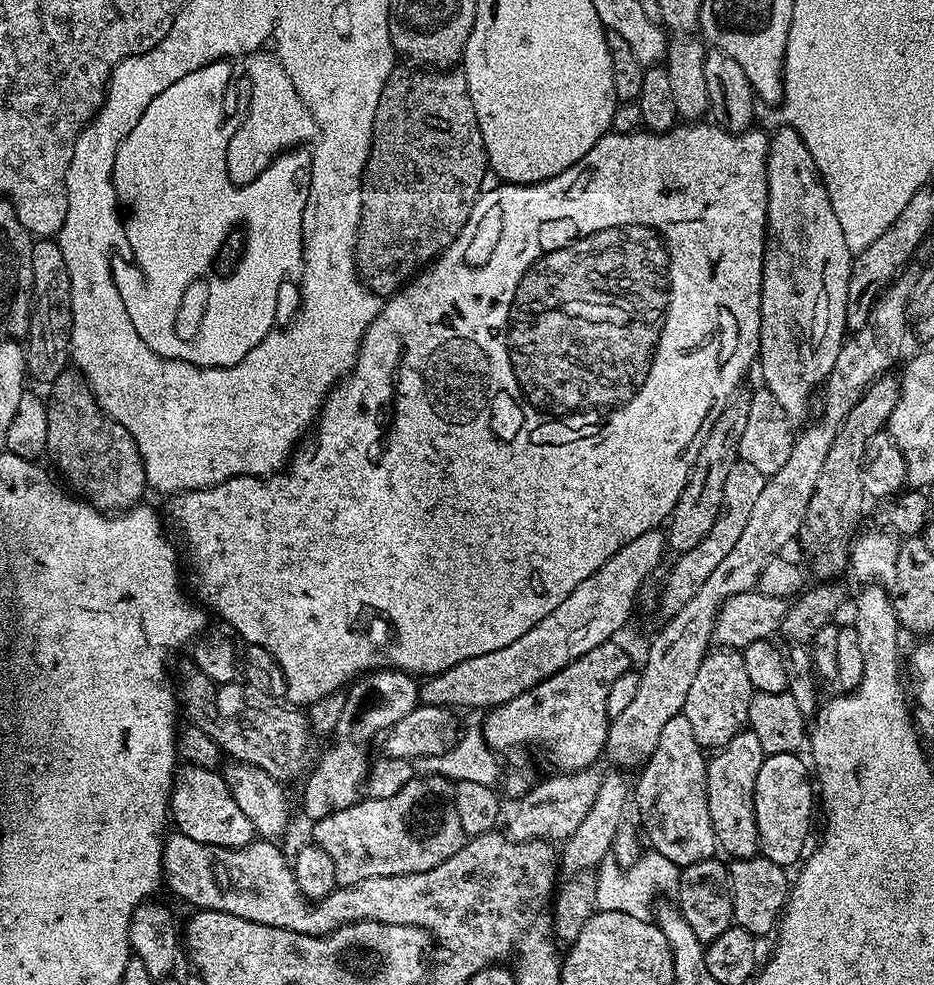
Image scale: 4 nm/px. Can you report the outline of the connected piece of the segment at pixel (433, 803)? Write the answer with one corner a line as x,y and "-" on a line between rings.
417,775
394,798
361,799
346,810
323,816
311,826
311,839
334,858
336,883
361,884
366,878
434,870
466,843
456,809
456,789
444,776

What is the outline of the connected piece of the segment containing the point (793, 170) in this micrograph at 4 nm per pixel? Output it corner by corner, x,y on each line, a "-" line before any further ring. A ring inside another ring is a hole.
780,126
776,133
771,133
766,180
768,230
760,295
758,372
760,368
764,375
763,387
774,394
774,398
778,398
778,404
782,406
782,410
786,410
788,419
799,422
808,416
808,402
834,370
838,350
846,339
846,302
854,253
846,246
846,234
842,234
842,225
830,206
828,191
824,181
820,179
820,171
814,166
814,158
810,158
806,142
790,127

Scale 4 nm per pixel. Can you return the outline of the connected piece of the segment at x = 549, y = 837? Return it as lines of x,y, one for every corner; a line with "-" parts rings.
590,767
579,772
552,774
556,776
542,781
541,784
533,783
528,791
515,801
516,813
508,820
507,835
519,841
563,842
567,840
570,834
574,834
574,830
578,830
578,826
582,826
582,818
590,814
590,808
598,798
602,776
596,771
595,767

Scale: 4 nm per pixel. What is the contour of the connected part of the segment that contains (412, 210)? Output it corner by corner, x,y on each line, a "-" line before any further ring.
396,72
392,80
386,80
388,92
384,92
384,100
380,103
380,116
376,116
376,152
366,162
360,185
360,229
356,238
356,274
374,295
387,298
393,292
400,291
413,274
419,273
433,258
446,251
458,238
458,234
466,226
476,201
485,187
484,175
489,175
490,165
488,151
482,138
482,130
478,126
478,114
474,110
474,102
470,98
468,83
461,72
458,76
424,76
424,72

